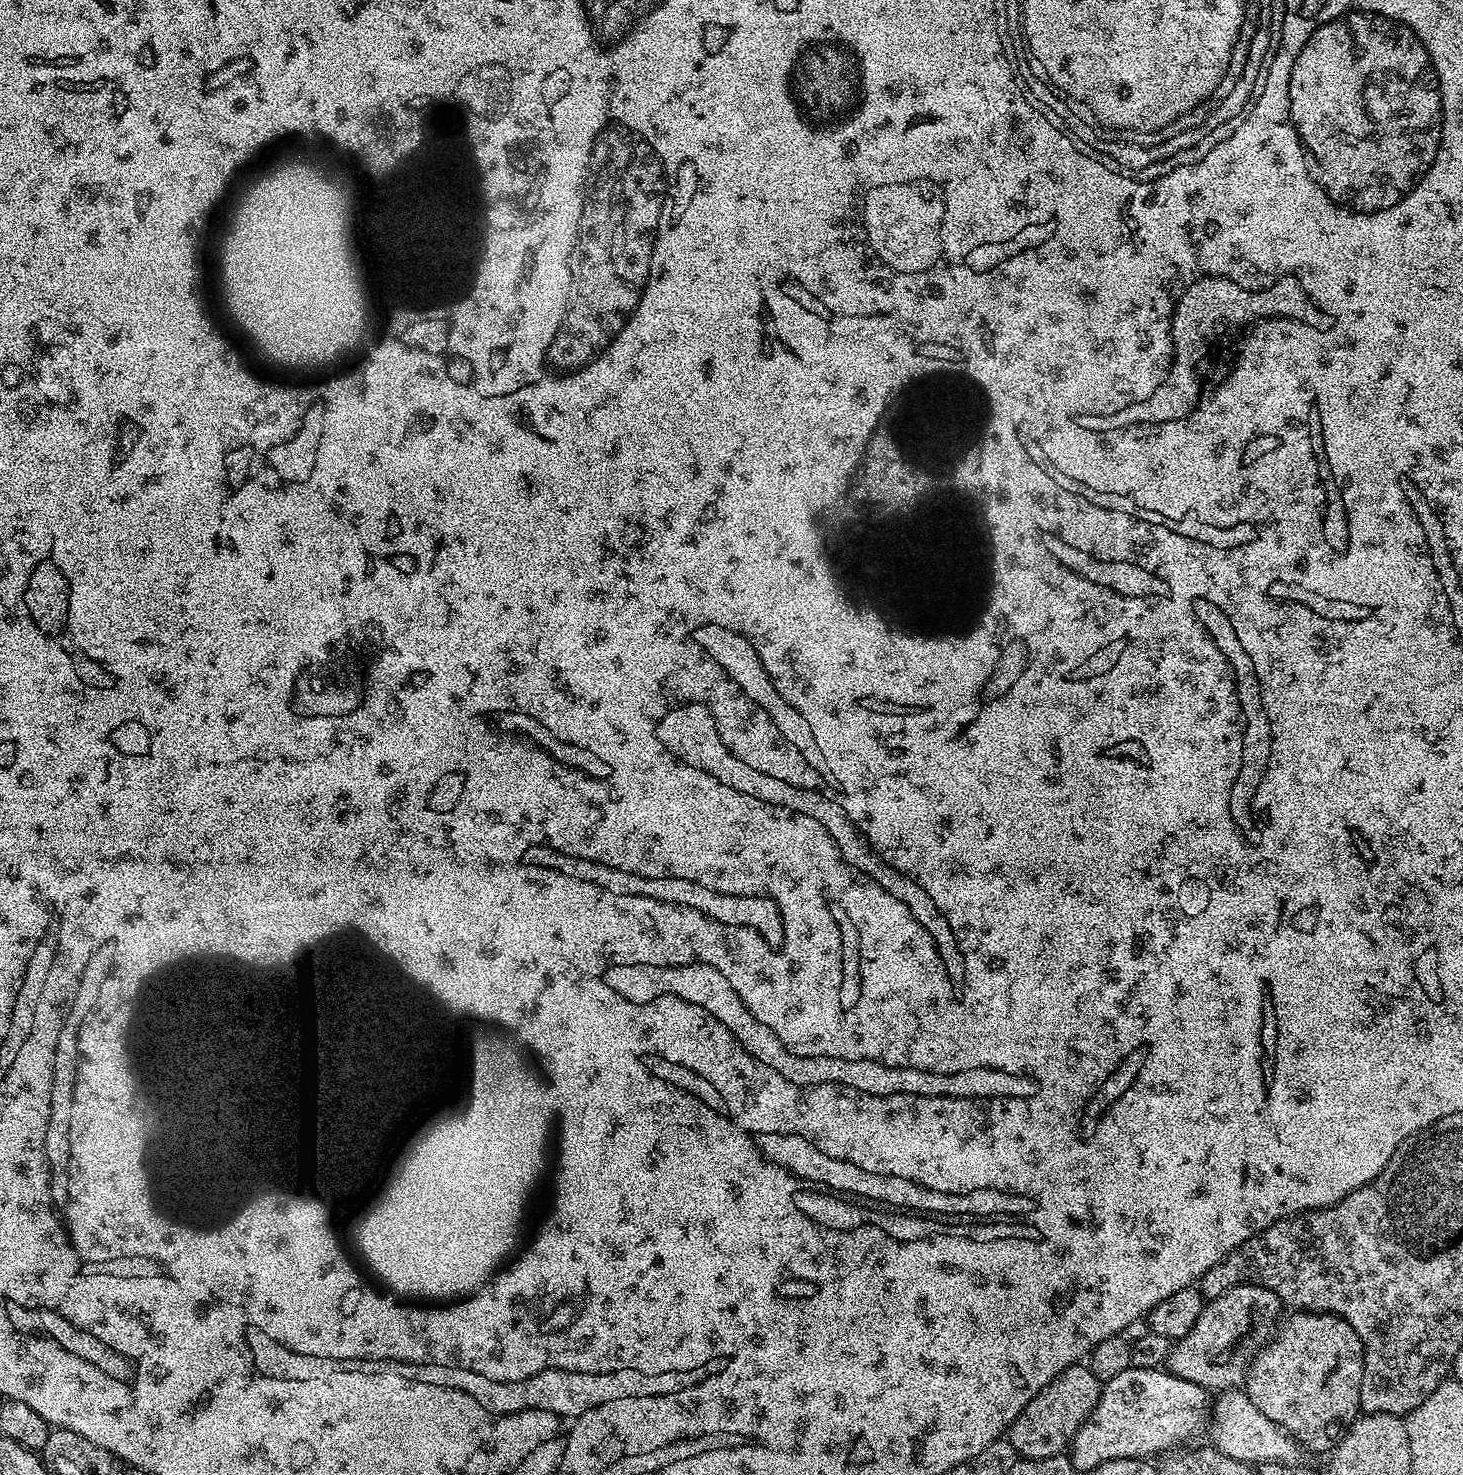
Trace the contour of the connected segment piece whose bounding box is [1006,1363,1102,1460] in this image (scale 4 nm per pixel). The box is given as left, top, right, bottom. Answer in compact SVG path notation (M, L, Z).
M1083 1363L1072 1364L1047 1385L1020 1411L1008 1427L1006 1439L1012 1443L1017 1457L1050 1458L1061 1455L1071 1445L1077 1428L1088 1419L1088 1414L1100 1397L1102 1381Z

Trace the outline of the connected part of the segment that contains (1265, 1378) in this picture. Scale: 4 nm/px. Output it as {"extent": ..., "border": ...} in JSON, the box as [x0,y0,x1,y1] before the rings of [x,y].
{"extent":[1246,1310,1364,1452],"border":[[[1296,1310],[1293,1316],[1285,1315],[1284,1333],[1276,1336],[1256,1357],[1252,1365],[1246,1368],[1246,1391],[1249,1398],[1274,1422],[1294,1437],[1296,1443],[1312,1452],[1324,1452],[1335,1449],[1338,1443],[1336,1427],[1340,1423],[1351,1422],[1361,1411],[1360,1387],[1364,1369],[1364,1347],[1354,1330],[1340,1316],[1331,1312],[1305,1312]]]}

